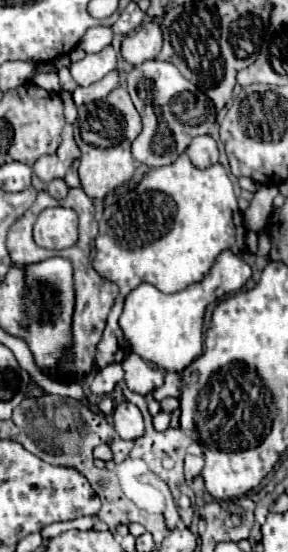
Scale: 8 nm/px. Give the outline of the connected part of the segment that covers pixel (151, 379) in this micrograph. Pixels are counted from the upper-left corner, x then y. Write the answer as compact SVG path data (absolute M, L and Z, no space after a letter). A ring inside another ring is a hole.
M129 353L121 365L125 371L127 387L139 395L147 395L163 385L163 373L153 369L151 363L141 359L137 353Z

